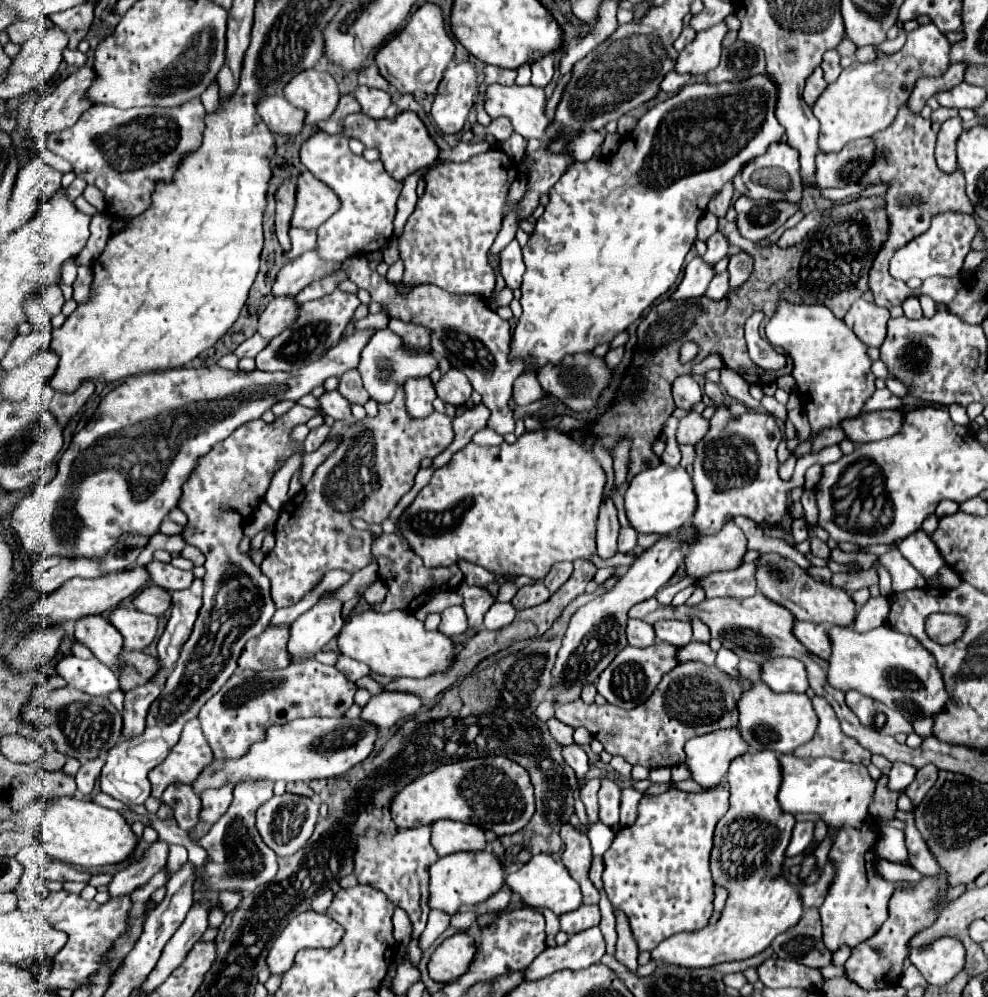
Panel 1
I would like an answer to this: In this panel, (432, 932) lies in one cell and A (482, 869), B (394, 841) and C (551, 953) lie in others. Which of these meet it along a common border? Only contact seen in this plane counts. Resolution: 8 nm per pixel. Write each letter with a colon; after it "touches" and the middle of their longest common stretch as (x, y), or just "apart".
A: touches (441, 910)
B: touches (426, 923)
C: apart

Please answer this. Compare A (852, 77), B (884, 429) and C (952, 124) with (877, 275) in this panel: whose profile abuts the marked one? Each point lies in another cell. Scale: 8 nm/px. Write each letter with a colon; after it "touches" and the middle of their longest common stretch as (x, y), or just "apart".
A: touches (891, 123)
B: apart
C: touches (935, 159)

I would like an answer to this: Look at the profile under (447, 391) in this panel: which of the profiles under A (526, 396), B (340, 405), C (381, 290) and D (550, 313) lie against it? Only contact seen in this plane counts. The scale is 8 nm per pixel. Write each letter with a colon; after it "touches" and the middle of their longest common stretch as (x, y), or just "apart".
A: apart
B: apart
C: touches (464, 375)
D: apart

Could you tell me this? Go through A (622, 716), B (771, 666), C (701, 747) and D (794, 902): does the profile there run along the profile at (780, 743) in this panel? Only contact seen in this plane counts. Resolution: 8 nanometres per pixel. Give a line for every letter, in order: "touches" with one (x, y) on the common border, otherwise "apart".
A: touches (737, 709)
B: touches (779, 692)
C: touches (743, 738)
D: touches (764, 749)

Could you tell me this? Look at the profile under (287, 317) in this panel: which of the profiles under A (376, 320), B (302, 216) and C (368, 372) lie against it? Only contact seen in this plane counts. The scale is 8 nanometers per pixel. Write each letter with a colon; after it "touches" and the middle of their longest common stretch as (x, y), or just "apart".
A: apart
B: apart
C: apart

